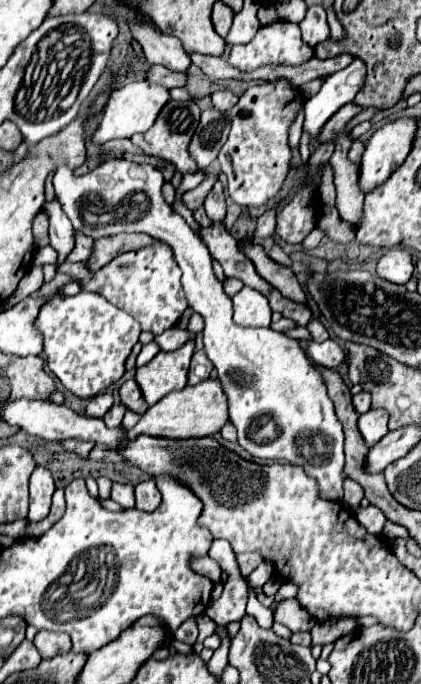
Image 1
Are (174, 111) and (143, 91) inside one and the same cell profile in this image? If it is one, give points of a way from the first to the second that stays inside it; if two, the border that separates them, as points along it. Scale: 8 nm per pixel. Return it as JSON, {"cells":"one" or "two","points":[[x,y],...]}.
{"cells":"two","points":[[130,139],[135,134],[148,132],[153,127],[159,112],[170,99]]}

